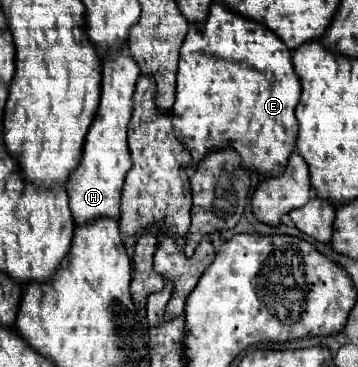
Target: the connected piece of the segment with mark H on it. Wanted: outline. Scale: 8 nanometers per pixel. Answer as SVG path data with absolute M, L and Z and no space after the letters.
M110 53L104 59L102 71L102 99L98 113L90 125L90 131L84 141L84 155L80 167L70 175L66 193L70 197L70 211L74 223L88 225L96 219L120 219L120 197L124 177L130 171L130 151L126 143L126 129L134 109L134 85L140 75L140 67L126 53Z

